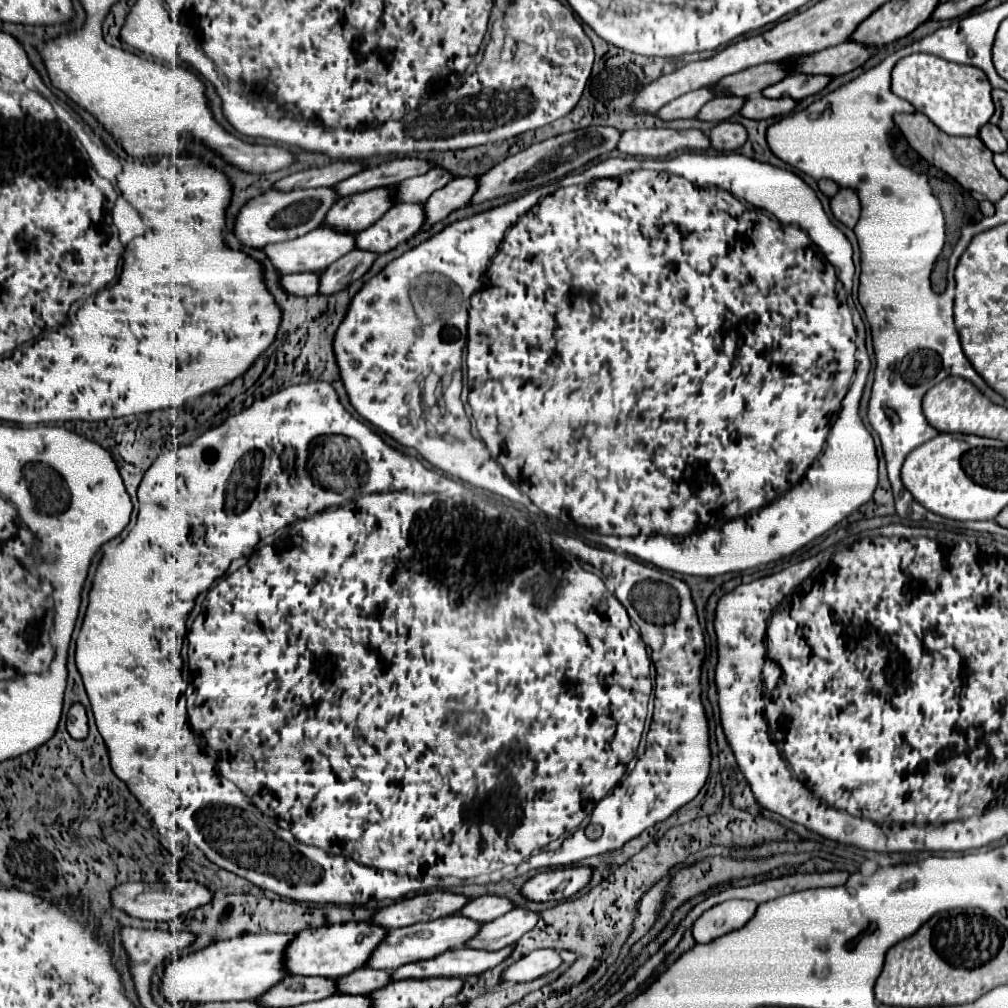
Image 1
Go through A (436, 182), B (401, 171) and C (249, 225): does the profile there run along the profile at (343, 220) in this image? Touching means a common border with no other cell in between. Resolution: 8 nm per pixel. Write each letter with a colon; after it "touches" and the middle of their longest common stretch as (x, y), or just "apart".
A: touches (394, 195)
B: touches (367, 190)
C: touches (330, 209)

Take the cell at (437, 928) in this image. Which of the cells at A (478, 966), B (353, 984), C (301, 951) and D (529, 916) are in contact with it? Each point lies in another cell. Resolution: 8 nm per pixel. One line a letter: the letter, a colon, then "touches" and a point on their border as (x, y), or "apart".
A: touches (427, 958)
B: touches (379, 968)
C: touches (376, 948)
D: touches (474, 935)

